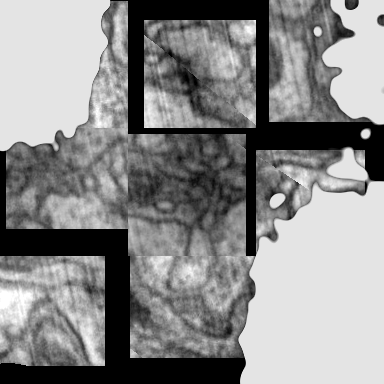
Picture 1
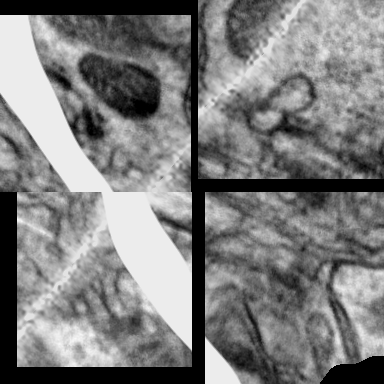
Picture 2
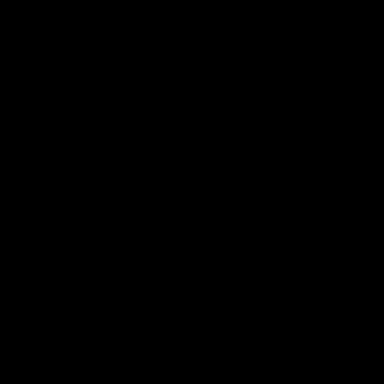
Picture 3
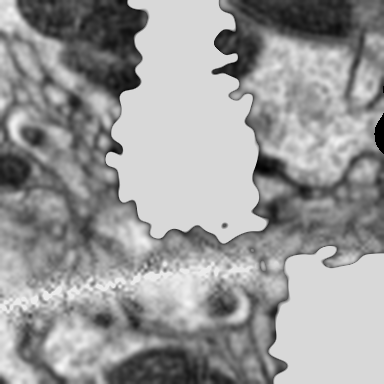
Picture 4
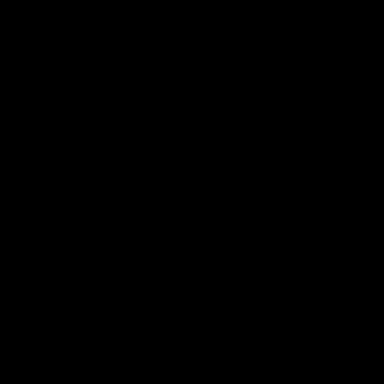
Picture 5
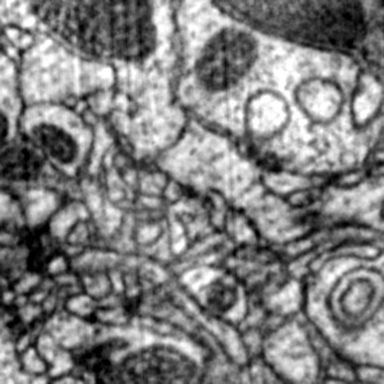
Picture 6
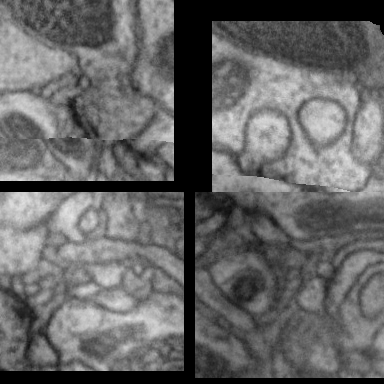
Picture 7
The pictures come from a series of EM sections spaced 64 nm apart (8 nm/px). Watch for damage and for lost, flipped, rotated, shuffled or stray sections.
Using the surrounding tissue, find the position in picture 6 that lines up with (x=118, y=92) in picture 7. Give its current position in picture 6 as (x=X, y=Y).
(x=154, y=105)

